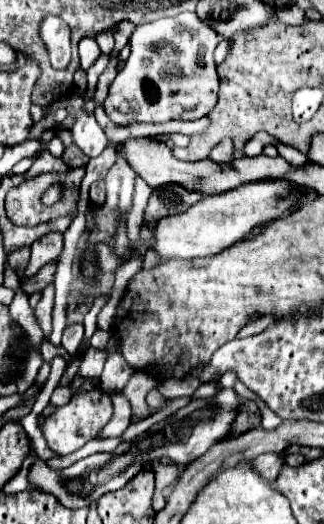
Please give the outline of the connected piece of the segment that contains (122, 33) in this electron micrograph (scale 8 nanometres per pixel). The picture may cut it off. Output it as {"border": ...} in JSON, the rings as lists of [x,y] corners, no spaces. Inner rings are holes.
{"border":[[[123,20],[115,29],[113,29],[113,33],[115,33],[115,49],[113,49],[113,53],[111,53],[111,57],[115,57],[125,45],[127,45],[127,41],[129,41],[129,35],[131,35],[131,31],[133,31],[133,23],[129,23],[128,20]]]}

